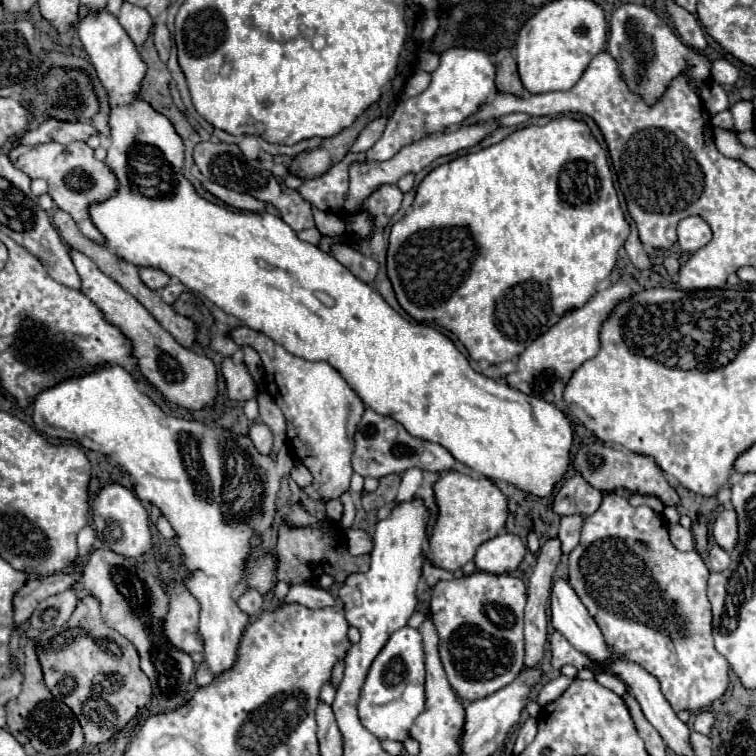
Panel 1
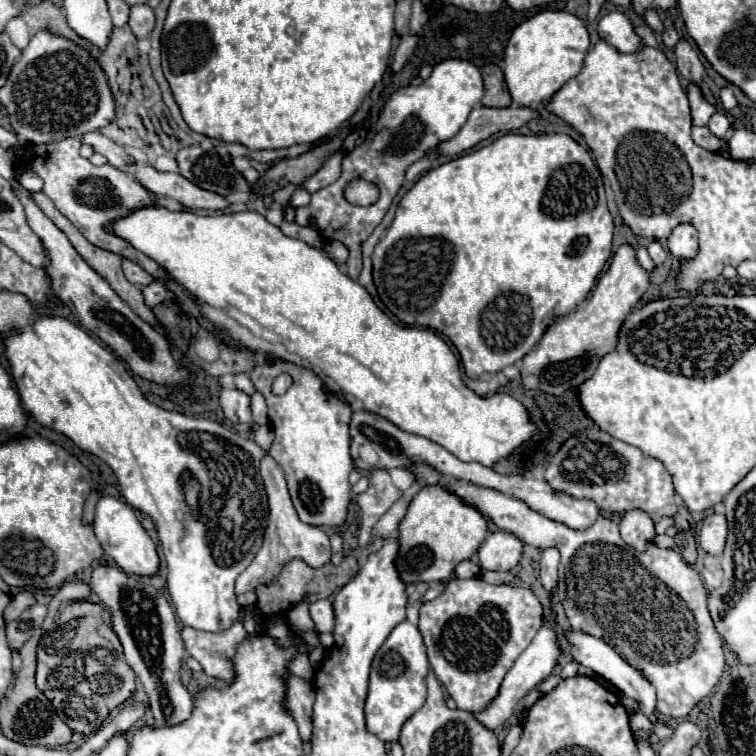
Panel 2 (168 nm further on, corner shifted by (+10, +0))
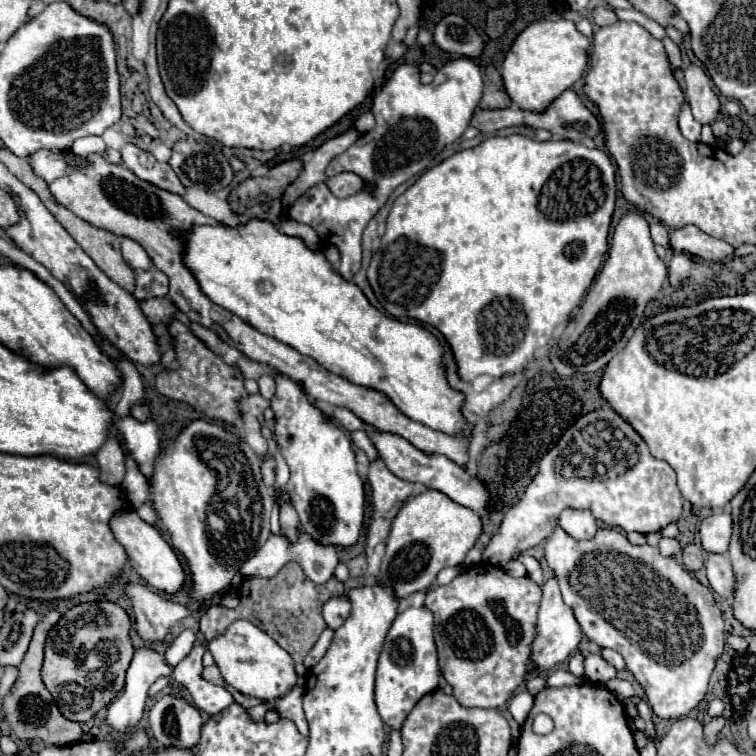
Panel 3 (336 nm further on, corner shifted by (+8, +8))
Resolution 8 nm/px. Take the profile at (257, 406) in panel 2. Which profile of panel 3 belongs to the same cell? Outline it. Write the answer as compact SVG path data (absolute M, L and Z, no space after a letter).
M263 374L259 378L259 394L263 398L269 398L269 400L273 398L273 394L275 394L275 378L271 374Z

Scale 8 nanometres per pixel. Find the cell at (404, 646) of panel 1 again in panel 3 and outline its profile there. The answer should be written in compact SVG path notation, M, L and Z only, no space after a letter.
M425 606L401 612L387 632L375 680L375 704L385 724L399 730L413 706L439 684L437 648L433 640L433 612Z

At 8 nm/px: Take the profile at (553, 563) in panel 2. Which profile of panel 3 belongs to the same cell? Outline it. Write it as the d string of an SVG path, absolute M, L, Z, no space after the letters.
M547 580L543 584L543 600L541 600L541 610L539 610L539 622L537 622L537 636L535 636L535 642L533 642L533 654L531 654L531 660L539 666L537 672L543 672L543 670L551 670L555 668L557 664L565 662L567 656L579 646L581 642L581 626L579 622L575 620L573 616L573 610L563 602L561 598L561 590L559 590L559 584L557 580Z

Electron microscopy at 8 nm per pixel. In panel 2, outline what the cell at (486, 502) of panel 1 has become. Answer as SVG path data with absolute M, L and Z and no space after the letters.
M443 484L423 486L411 500L411 506L399 524L399 556L397 570L403 582L447 582L453 578L455 566L469 560L485 540L489 528L487 518L473 506L465 504L455 492Z

